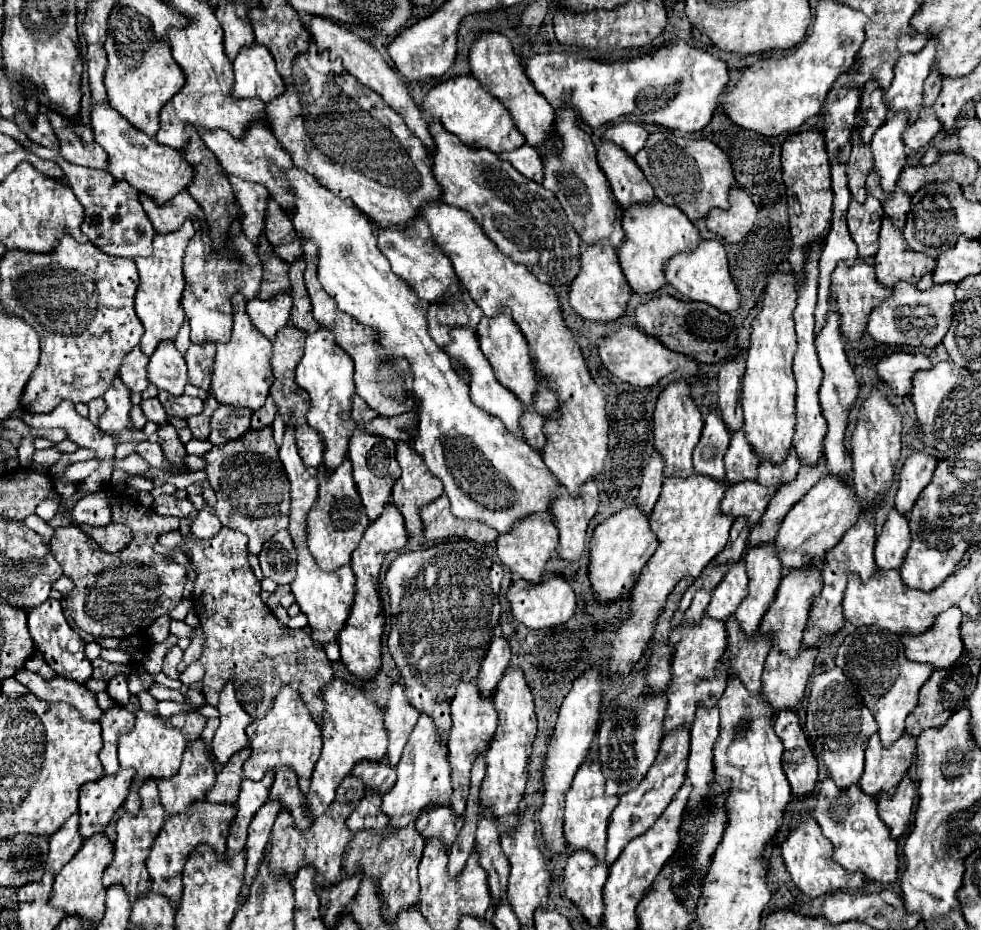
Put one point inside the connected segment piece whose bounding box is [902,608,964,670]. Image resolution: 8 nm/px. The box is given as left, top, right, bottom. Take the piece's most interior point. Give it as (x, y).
(941, 646)

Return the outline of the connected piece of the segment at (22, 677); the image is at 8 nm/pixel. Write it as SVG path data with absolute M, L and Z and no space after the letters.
M24 668L18 670L16 680L28 686L42 702L48 704L66 702L74 706L88 722L98 722L98 718L102 716L102 710L96 704L96 694L92 694L90 690L86 690L82 684L74 680L66 680L62 676L56 676L54 680L44 680L38 674L32 674Z

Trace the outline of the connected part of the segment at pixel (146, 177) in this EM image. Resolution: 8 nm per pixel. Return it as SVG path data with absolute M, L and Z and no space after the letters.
M92 104L94 140L108 152L108 170L114 178L122 178L138 192L150 196L156 204L166 204L170 198L186 190L194 178L194 166L174 148L158 144L136 130L110 104Z

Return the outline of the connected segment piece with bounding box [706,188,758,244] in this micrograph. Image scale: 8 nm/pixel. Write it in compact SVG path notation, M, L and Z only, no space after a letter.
M734 188L730 192L730 208L720 210L714 208L706 216L706 228L714 232L718 238L726 242L740 242L754 226L758 208L752 204L748 194L740 188Z

